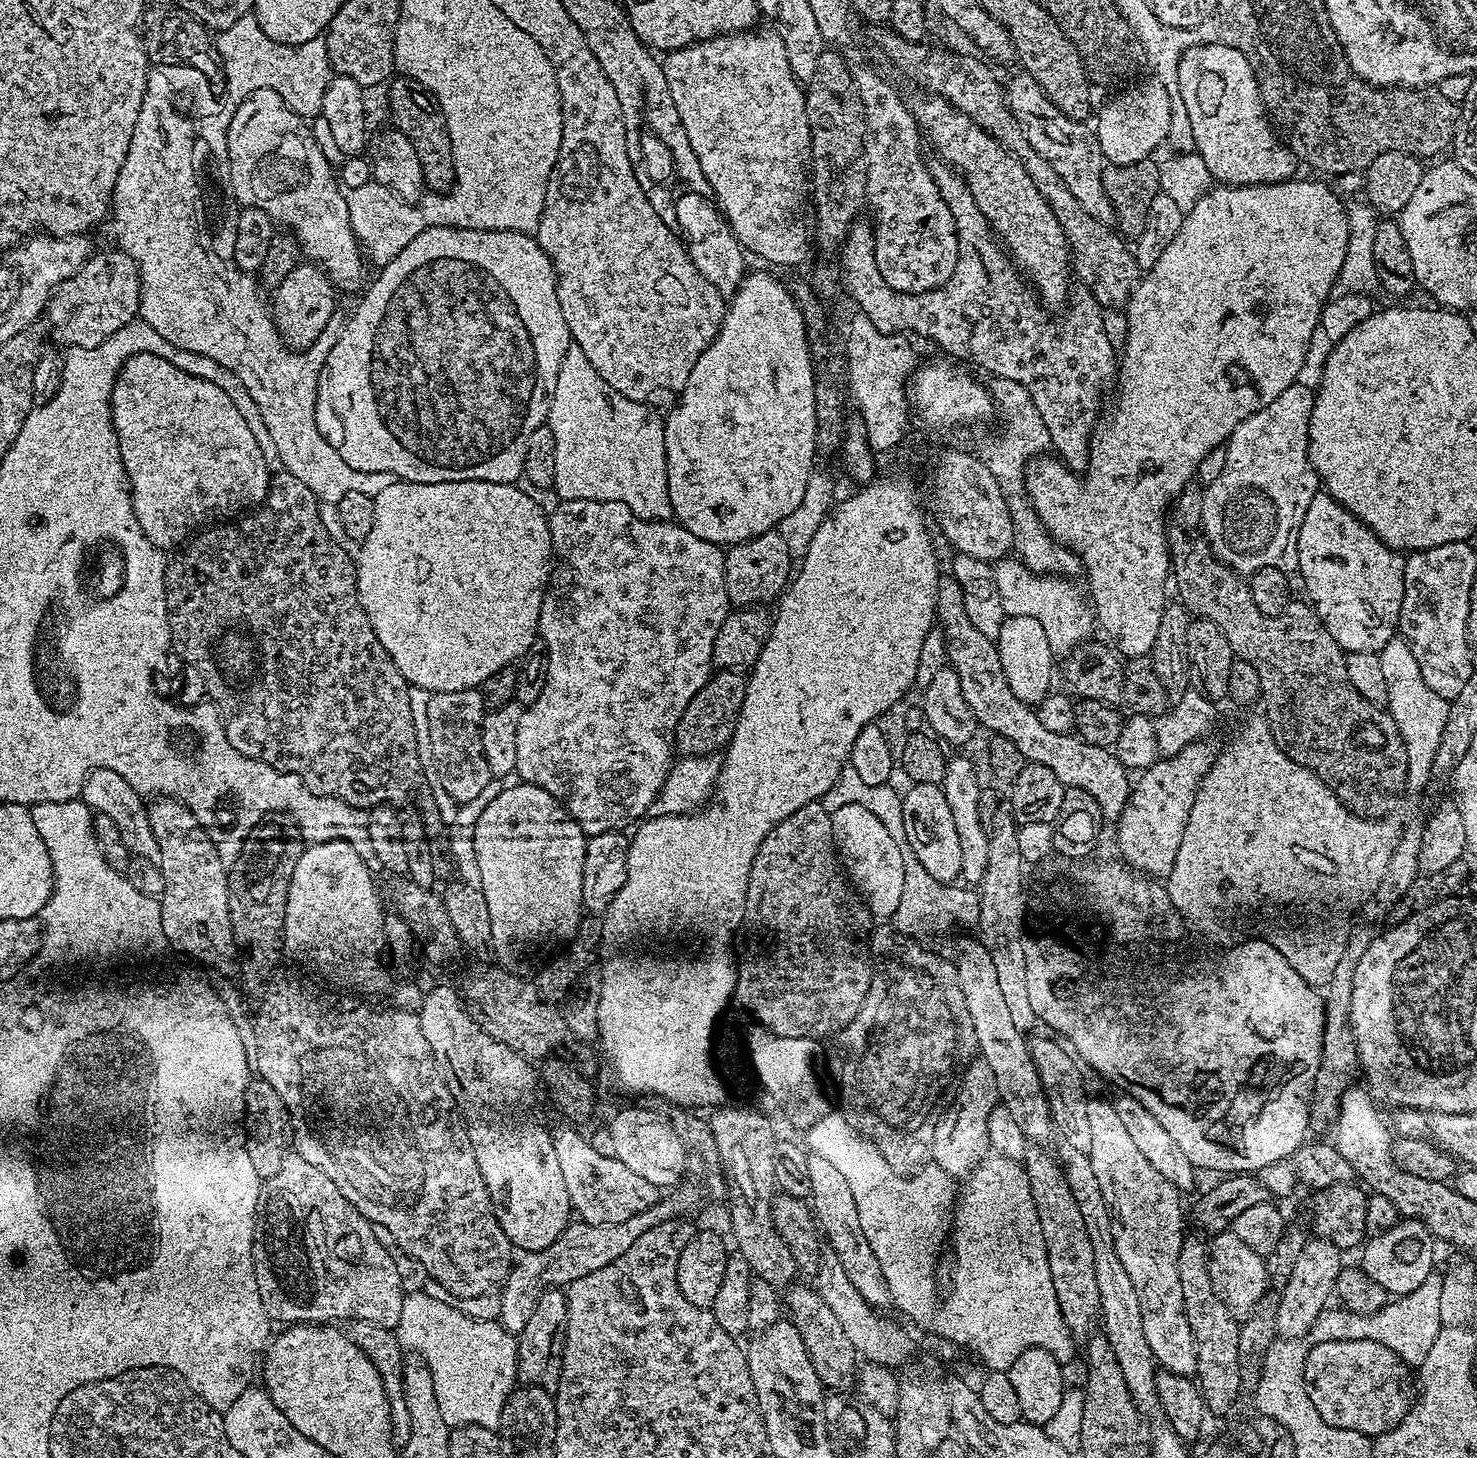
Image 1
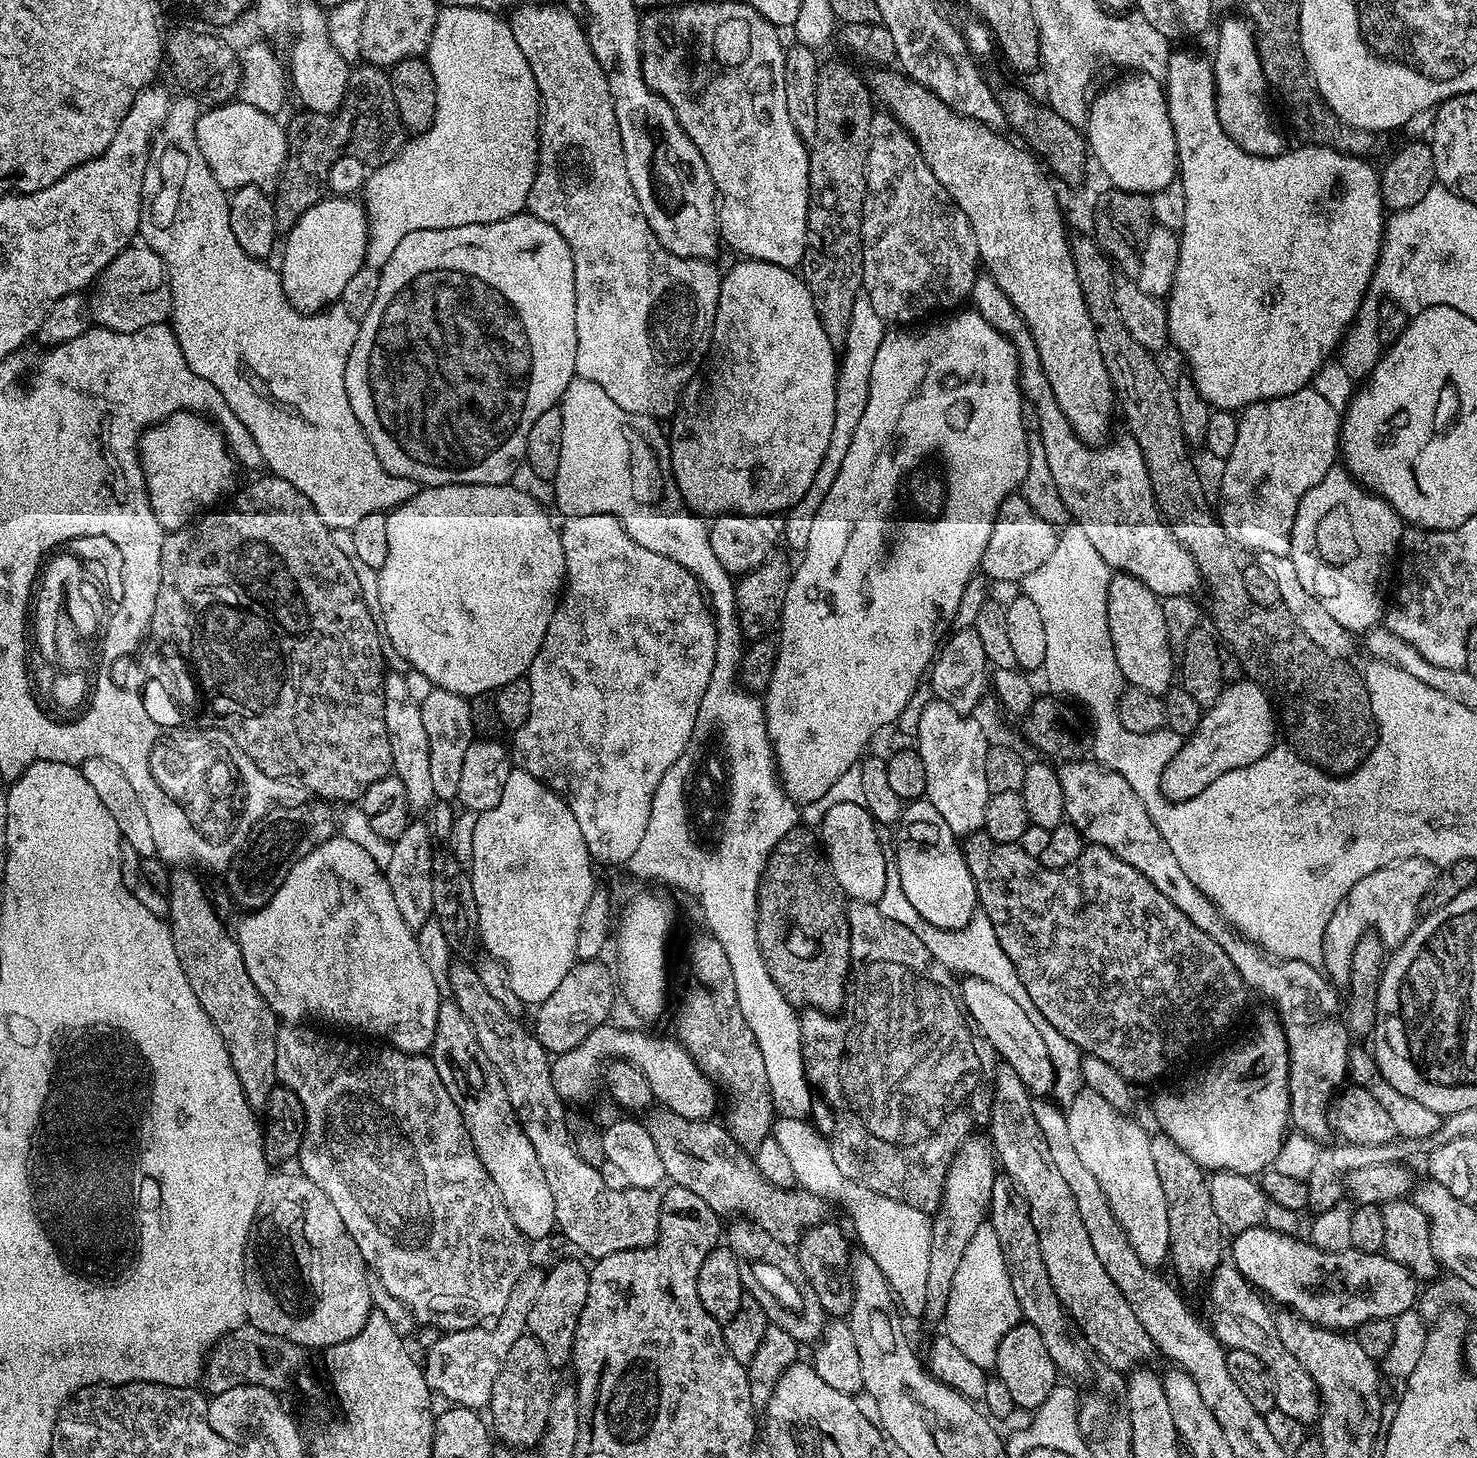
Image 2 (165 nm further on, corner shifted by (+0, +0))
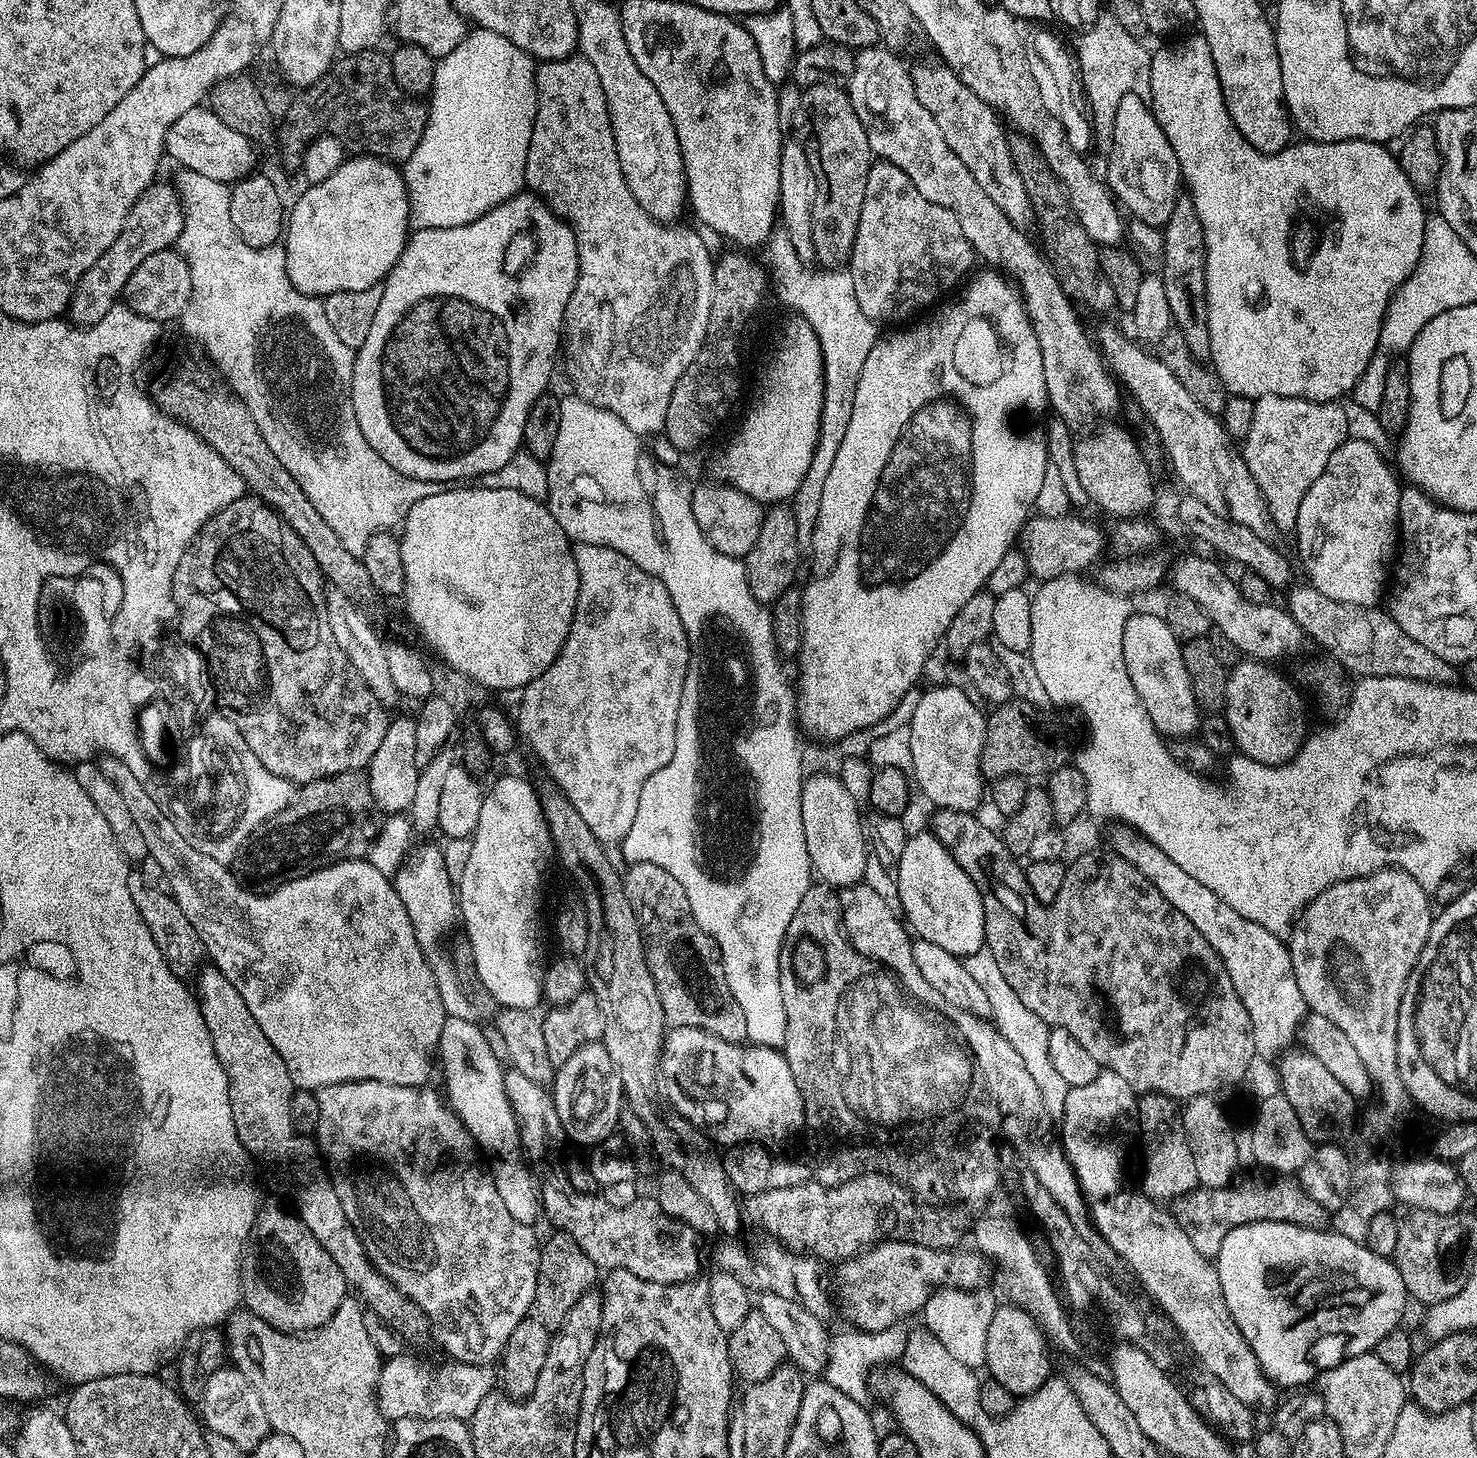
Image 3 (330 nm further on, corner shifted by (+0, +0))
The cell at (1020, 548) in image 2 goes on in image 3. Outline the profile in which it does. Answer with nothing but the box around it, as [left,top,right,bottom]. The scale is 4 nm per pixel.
[1018,514,1106,582]

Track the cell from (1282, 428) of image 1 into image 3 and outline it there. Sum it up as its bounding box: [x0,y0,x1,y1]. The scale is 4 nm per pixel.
[1242,396,1349,533]

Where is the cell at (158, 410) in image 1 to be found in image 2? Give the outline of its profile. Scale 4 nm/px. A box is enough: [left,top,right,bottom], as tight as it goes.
[139,410,238,533]

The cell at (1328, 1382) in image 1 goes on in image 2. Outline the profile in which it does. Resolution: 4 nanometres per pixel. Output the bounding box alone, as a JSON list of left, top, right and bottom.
[1208,1262,1322,1425]

